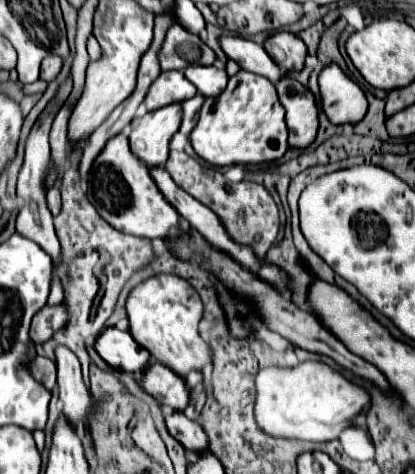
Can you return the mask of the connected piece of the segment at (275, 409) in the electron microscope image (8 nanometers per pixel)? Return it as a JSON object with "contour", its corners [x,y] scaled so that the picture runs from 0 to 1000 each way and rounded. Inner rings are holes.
{"contour":[[[735,762],[701,778],[643,774],[614,795],[614,892],[648,922],[754,935],[802,930],[831,901],[851,897],[851,884],[880,859],[889,859],[880,821],[764,762]]]}

